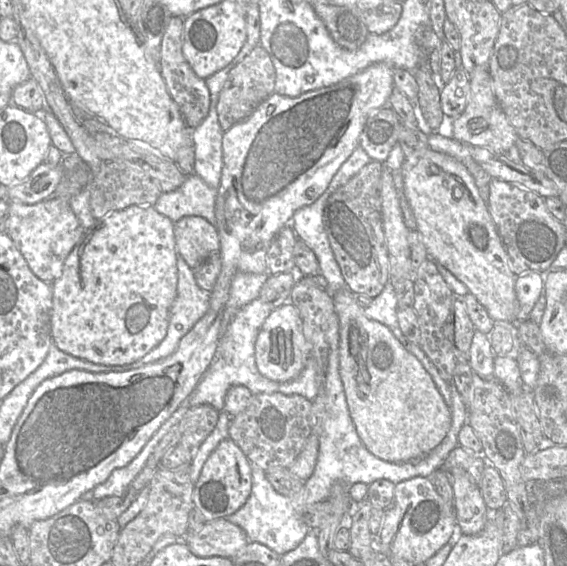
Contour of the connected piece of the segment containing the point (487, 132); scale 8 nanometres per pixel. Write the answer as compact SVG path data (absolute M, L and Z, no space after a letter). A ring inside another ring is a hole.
M488 70L473 71L469 75L469 84L470 92L466 108L459 117L454 120L449 120L450 125L452 126L452 138L469 146L486 148L496 154L504 154L508 149L515 145L516 139L519 136L495 98Z

